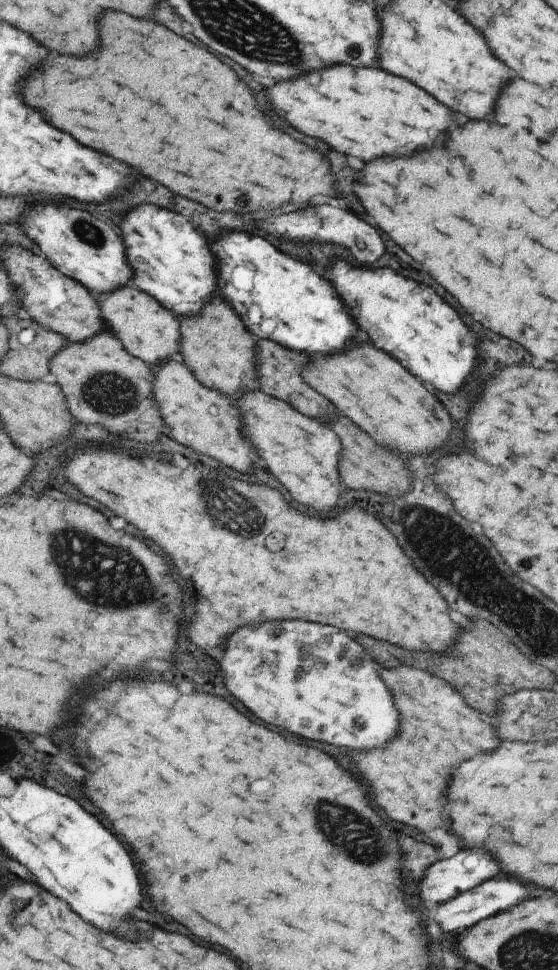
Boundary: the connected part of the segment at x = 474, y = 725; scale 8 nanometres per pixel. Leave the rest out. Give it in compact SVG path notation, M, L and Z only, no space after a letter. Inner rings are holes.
M407 665L379 668L378 675L387 690L393 694L393 704L399 712L399 724L397 724L399 728L395 732L395 738L391 738L391 742L387 742L383 748L353 752L353 758L349 754L349 760L355 760L357 772L363 776L367 786L371 784L373 802L383 812L387 810L387 816L391 820L423 832L431 828L445 828L447 818L443 802L439 800L439 792L443 792L443 786L447 784L449 768L479 752L485 752L487 748L495 748L497 736L487 722L479 720L481 714L467 706L461 695L442 678Z

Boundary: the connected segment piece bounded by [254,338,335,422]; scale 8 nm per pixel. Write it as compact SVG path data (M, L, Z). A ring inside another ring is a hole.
M255 338L254 371L259 388L265 394L291 405L291 408L294 408L303 416L317 419L319 422L325 422L335 415L335 407L331 406L324 396L313 390L300 377L300 370L307 360L309 358L303 356L301 352L287 350L287 348L283 348L280 344L269 339Z

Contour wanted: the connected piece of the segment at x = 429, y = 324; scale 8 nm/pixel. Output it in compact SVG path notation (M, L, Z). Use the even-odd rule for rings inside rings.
M331 260L325 278L333 284L351 318L369 334L375 348L391 354L413 376L423 378L439 392L449 394L465 386L477 358L473 334L455 310L423 284L395 274L391 268L355 268L343 260Z

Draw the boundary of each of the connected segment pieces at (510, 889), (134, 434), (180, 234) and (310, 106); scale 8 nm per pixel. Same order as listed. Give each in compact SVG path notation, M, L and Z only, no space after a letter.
M491 878L491 880L485 880L481 886L477 888L471 888L451 900L447 900L445 904L439 904L437 910L435 910L435 916L433 920L437 922L437 926L445 932L457 932L461 928L469 928L471 924L479 922L481 918L487 918L489 914L495 914L503 908L509 908L513 904L517 904L519 900L525 898L525 892L527 892L527 886L511 880L511 878Z
M106 329L95 334L91 340L71 342L65 339L59 350L48 360L48 372L55 378L62 395L66 398L67 408L77 422L101 424L109 432L137 442L153 442L157 440L161 430L163 434L168 432L155 402L150 397L153 378L150 368L139 358L127 354L121 341Z
M139 204L121 216L117 226L121 230L117 234L121 234L126 263L131 269L131 284L179 317L197 314L215 292L215 272L211 252L191 224L171 210Z
M333 64L287 82L275 82L275 86L265 90L265 98L271 108L275 108L275 114L295 130L319 138L333 150L363 162L379 156L407 156L415 150L423 150L431 146L449 124L455 124L449 108L405 78L391 76L379 68Z

